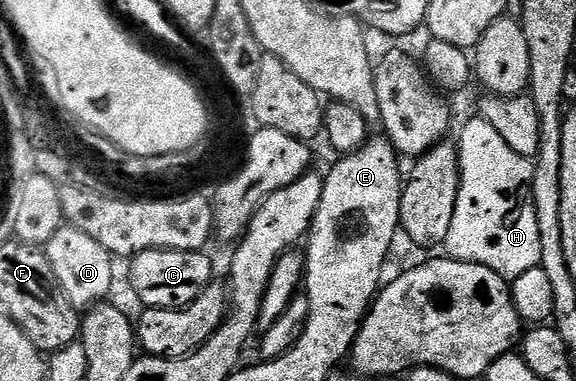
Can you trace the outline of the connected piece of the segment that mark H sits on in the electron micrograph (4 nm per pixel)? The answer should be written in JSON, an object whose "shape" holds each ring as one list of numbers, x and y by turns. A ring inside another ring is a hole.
{"shape":[[474,115,461,129,461,138,455,141,460,154,461,183,455,203,454,218,443,249,456,261,479,263,491,267,500,277,512,279,523,275,523,271,538,268,541,263,539,247,539,219,535,219,535,199,533,198,533,161,519,155,507,147,507,142,499,136,499,131,491,127,484,117]]}

